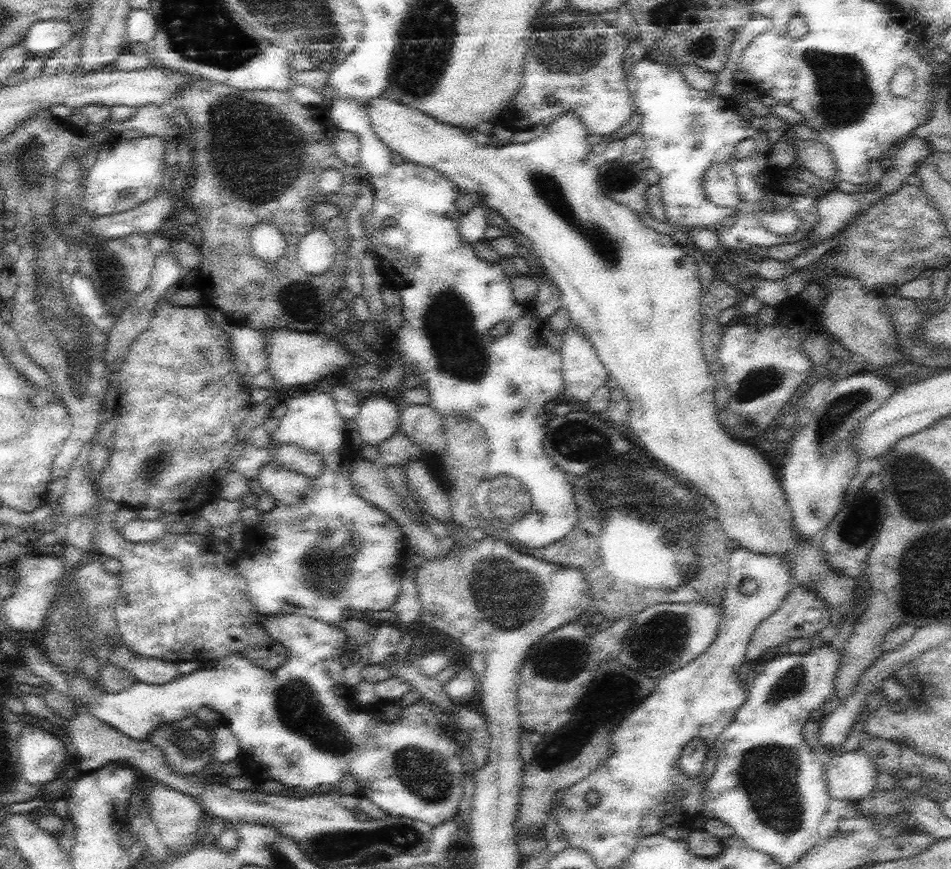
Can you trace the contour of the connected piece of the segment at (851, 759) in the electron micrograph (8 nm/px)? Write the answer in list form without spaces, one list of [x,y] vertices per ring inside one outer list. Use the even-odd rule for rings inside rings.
[[[860,749],[834,752],[823,760],[830,798],[858,804],[876,787],[876,770],[872,758]]]

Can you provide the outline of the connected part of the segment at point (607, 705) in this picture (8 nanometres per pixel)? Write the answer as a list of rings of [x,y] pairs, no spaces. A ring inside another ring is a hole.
[[[618,658],[605,662],[594,675],[588,690],[578,703],[573,719],[561,729],[542,736],[534,757],[523,773],[520,809],[515,827],[518,831],[544,830],[553,813],[552,798],[559,791],[581,782],[606,762],[612,752],[612,730],[656,688],[660,678],[650,678],[623,665]]]

